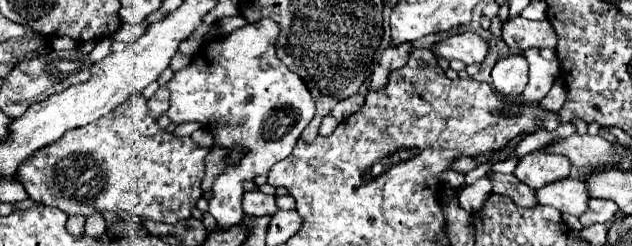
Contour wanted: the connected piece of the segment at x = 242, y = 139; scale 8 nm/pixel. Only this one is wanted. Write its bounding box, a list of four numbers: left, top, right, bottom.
[166,19,314,227]

